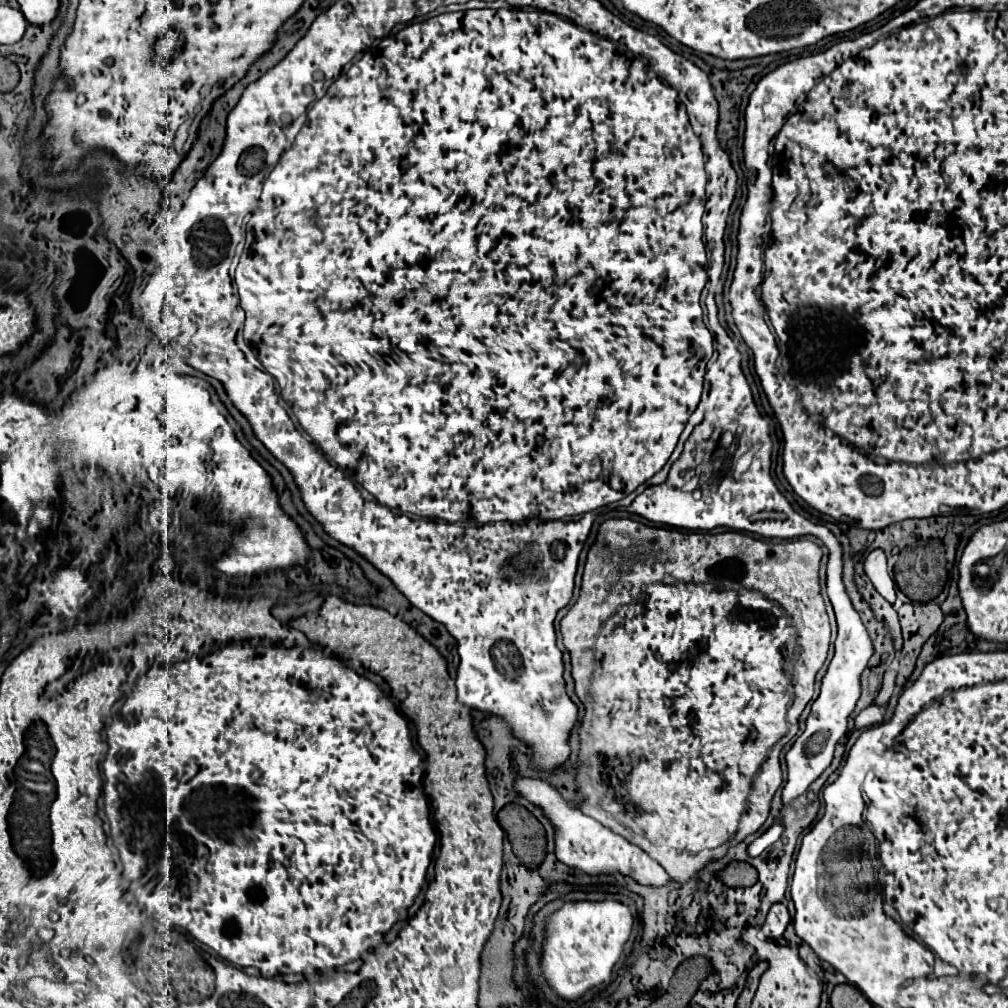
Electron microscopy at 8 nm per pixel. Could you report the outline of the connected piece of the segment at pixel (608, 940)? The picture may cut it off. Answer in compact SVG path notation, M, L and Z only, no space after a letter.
M567 902L547 924L543 972L555 992L567 1000L579 998L599 982L611 980L611 970L633 930L633 914L621 902Z

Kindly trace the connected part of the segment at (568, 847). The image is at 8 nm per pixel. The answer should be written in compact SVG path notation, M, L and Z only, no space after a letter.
M515 778L513 790L519 796L523 796L531 806L539 808L543 812L543 816L551 822L551 826L555 830L555 856L559 862L567 864L569 868L577 868L589 876L621 874L621 876L633 878L639 884L645 884L645 886L661 888L661 886L669 884L671 878L667 876L667 872L655 860L651 860L641 848L627 842L623 836L613 834L597 820L585 816L579 808L573 808L567 800L563 800L563 796L557 792L557 788L553 784L549 784L547 780Z

